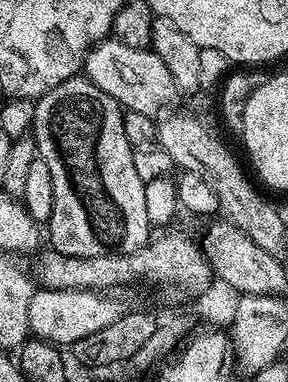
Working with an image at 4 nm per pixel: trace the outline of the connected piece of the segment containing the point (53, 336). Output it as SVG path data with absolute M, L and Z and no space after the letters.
M38 289L28 305L28 325L33 338L42 339L55 345L72 345L80 337L100 333L112 321L125 315L128 307L117 299L117 294L100 291L81 291L80 289Z

